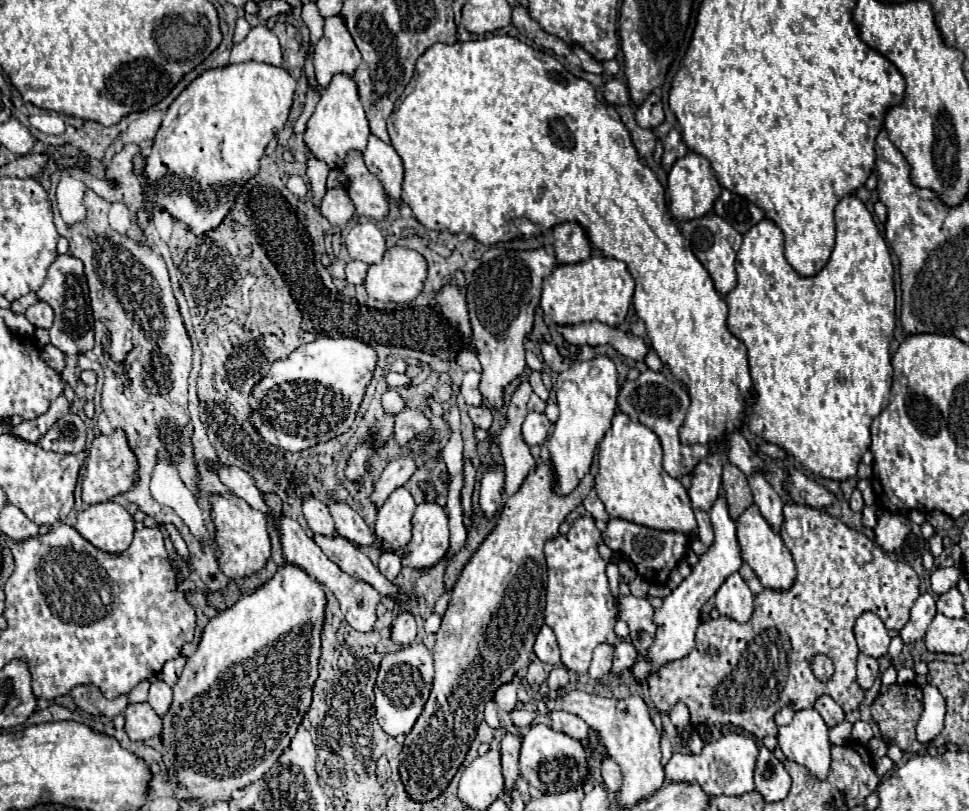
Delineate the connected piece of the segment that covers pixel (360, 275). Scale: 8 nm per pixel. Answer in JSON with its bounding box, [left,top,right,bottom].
[346,260,368,284]

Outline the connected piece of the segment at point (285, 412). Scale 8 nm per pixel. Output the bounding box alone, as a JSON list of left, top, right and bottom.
[250,336,378,452]

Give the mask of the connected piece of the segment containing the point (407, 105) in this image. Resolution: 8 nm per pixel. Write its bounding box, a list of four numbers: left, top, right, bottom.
[388,36,752,444]

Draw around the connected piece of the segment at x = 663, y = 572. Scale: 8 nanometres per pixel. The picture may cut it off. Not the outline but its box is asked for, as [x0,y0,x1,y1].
[602,518,689,584]

